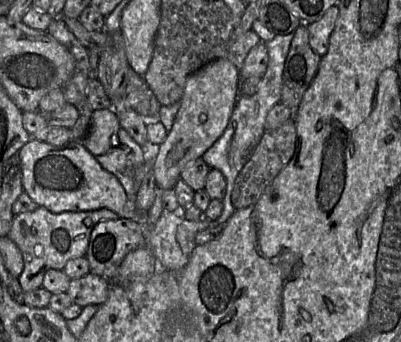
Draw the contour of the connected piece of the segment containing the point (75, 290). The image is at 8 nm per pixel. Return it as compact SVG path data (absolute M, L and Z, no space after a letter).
M94 273L79 279L71 279L67 293L72 302L81 307L102 305L108 298L110 281Z

